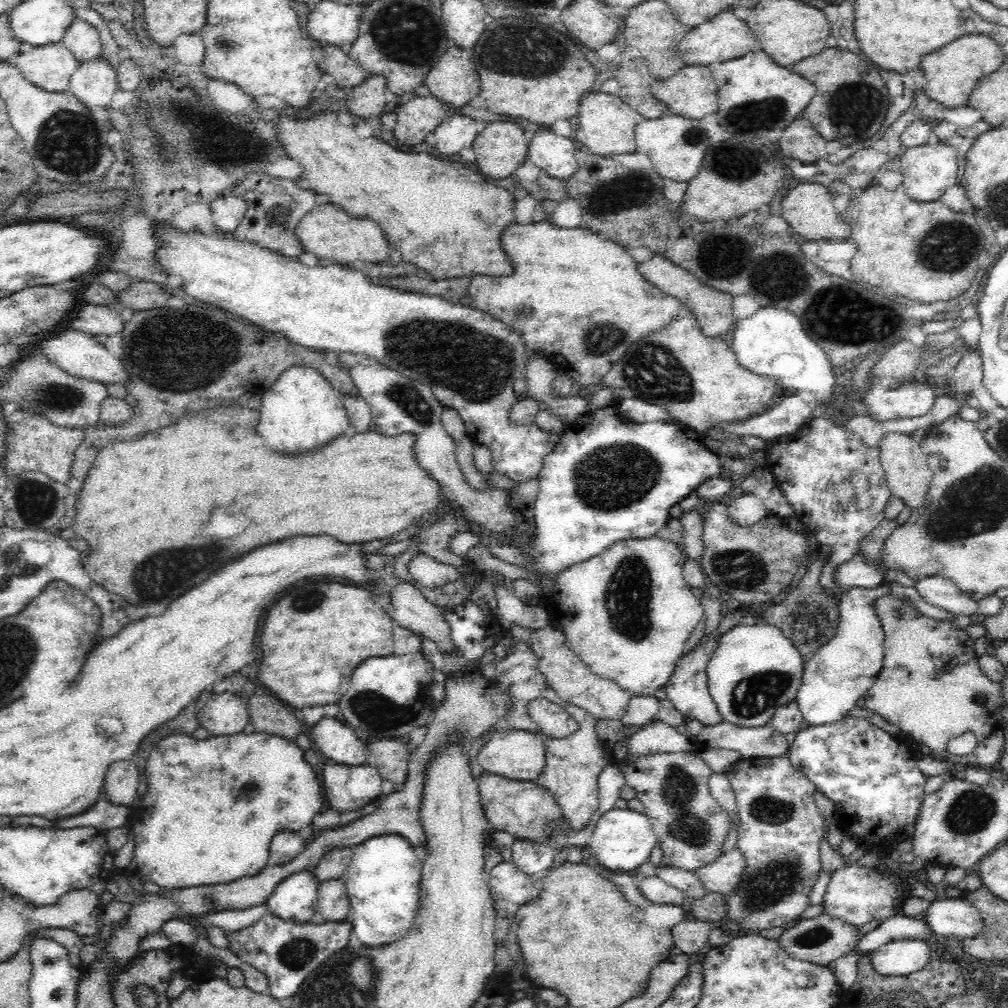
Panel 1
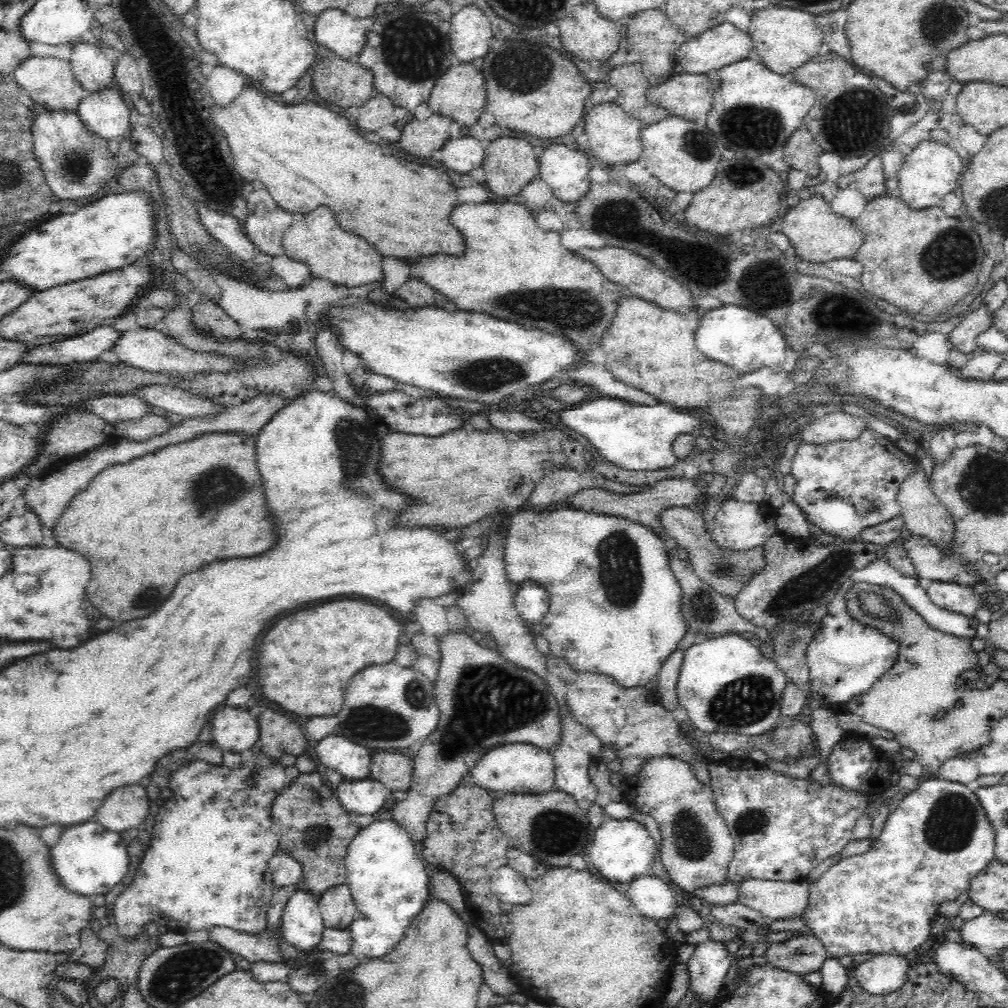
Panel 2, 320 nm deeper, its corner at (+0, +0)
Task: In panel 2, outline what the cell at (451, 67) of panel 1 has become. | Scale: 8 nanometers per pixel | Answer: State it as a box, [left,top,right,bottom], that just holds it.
[426,62,487,129]

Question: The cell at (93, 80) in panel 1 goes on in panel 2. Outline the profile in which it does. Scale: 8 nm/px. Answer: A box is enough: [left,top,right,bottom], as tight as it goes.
[77,87,132,144]

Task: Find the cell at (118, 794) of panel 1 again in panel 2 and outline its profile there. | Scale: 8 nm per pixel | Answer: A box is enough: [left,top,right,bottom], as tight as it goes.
[94,784,150,832]

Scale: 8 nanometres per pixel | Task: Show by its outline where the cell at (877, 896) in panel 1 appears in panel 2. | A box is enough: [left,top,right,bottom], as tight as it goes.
[803,778,995,960]

